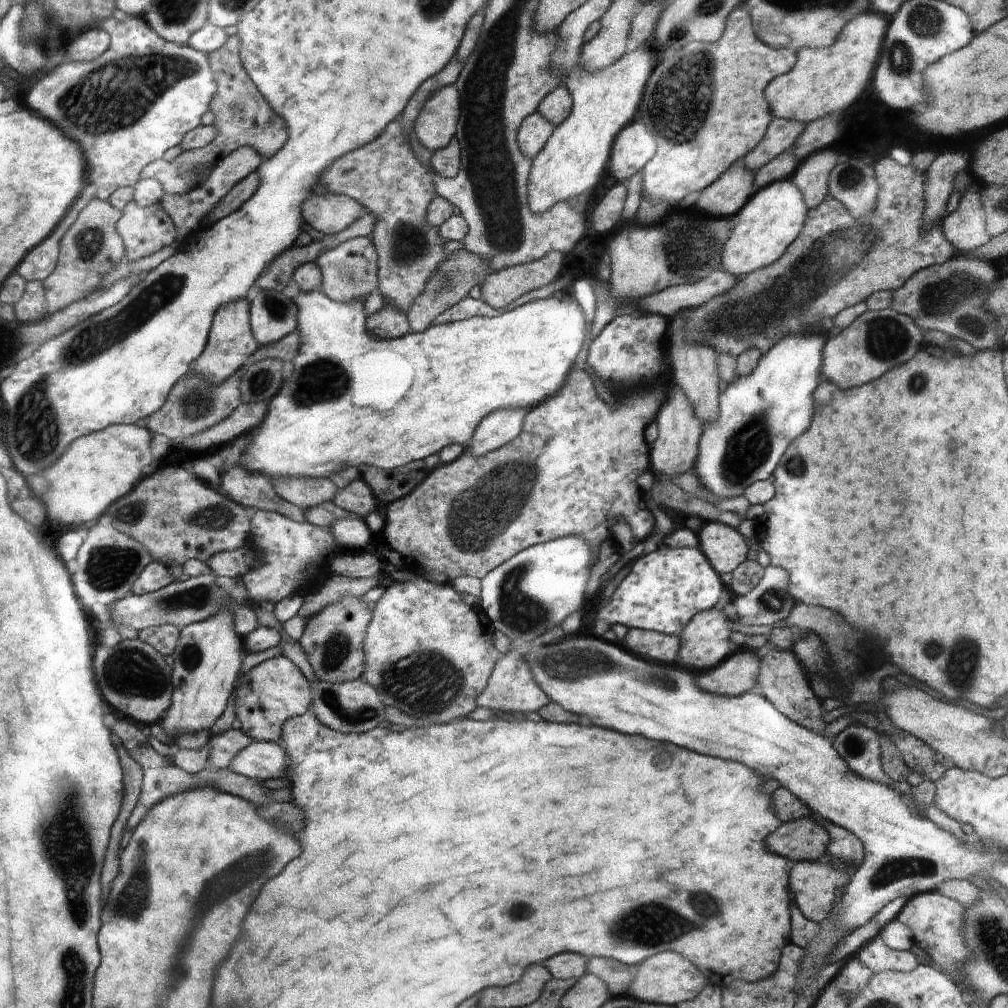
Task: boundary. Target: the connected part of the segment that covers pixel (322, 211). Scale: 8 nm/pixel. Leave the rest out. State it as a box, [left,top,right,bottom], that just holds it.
[301,192,366,236]

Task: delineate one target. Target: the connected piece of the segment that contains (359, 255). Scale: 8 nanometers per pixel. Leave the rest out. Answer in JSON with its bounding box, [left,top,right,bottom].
[315,237,378,302]

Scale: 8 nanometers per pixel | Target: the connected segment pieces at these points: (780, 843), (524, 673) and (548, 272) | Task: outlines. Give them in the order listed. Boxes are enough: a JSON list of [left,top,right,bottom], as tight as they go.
[[766,816,833,862],[478,650,551,714],[481,251,562,310]]

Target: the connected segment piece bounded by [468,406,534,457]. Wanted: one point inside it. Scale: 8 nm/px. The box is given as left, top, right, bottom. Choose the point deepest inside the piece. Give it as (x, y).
(499, 428)

